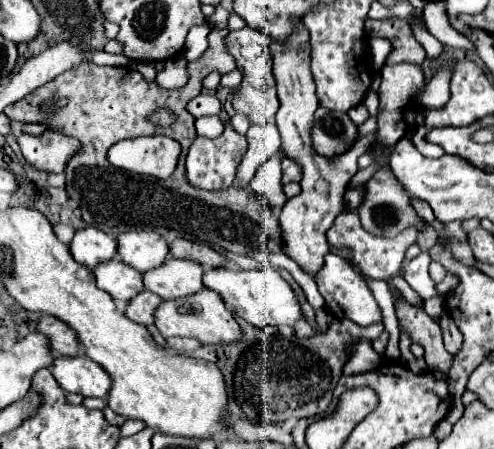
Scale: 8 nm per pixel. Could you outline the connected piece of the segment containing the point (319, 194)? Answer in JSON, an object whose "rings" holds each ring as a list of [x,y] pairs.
{"rings":[[[300,25],[286,45],[290,49],[274,57],[274,75],[278,81],[278,97],[280,97],[276,127],[282,135],[282,153],[302,167],[302,181],[300,181],[302,193],[286,201],[286,205],[280,211],[280,225],[282,225],[286,255],[294,259],[304,271],[316,275],[324,265],[324,255],[328,253],[326,231],[334,223],[336,215],[344,211],[346,185],[358,171],[356,167],[358,157],[366,153],[370,143],[376,141],[376,131],[358,139],[352,151],[346,153],[344,157],[338,157],[334,161],[320,157],[312,147],[312,119],[314,111],[318,109],[318,99],[314,93],[314,79],[310,73],[310,47],[308,47],[306,27]]]}

